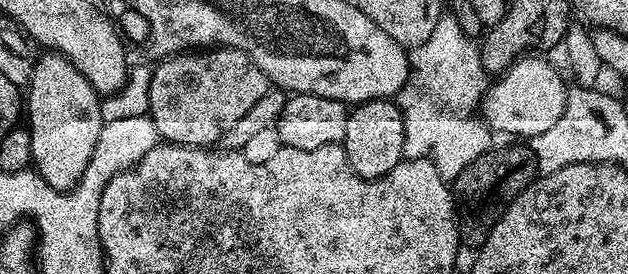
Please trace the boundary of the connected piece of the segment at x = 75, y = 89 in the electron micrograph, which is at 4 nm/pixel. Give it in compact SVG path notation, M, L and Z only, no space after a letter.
M43 52L35 59L31 80L25 87L25 122L31 131L31 160L35 173L49 184L49 188L71 190L85 176L89 160L93 160L93 148L97 148L97 136L101 136L104 120L101 116L101 95L73 68L65 56Z

